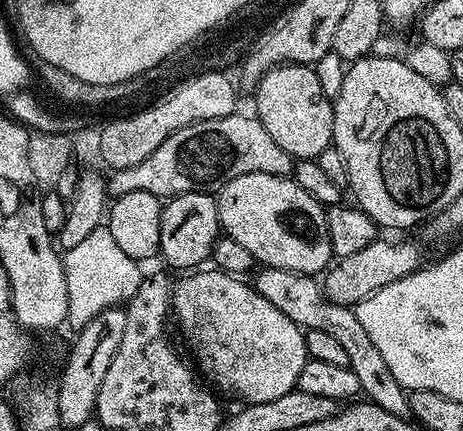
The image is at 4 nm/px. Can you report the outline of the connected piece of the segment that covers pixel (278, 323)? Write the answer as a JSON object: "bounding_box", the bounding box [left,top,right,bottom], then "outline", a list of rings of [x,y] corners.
{"bounding_box":[171,269,308,404],"outline":[[[201,269],[186,275],[178,284],[177,282],[173,287],[173,297],[171,300],[171,311],[176,323],[177,323],[195,357],[195,361],[198,367],[201,369],[200,374],[204,378],[211,378],[210,384],[216,389],[216,387],[229,394],[233,395],[241,400],[244,404],[257,404],[257,403],[267,403],[267,401],[273,401],[283,395],[287,394],[289,391],[294,390],[297,387],[297,381],[299,373],[304,369],[304,366],[308,363],[308,355],[306,353],[306,341],[304,330],[298,326],[297,323],[291,321],[289,317],[284,316],[279,309],[272,305],[271,301],[268,301],[262,294],[259,294],[256,288],[252,284],[245,284],[242,278],[234,276],[230,273],[225,273],[218,269],[210,269],[211,271],[205,271],[206,269]]]}

